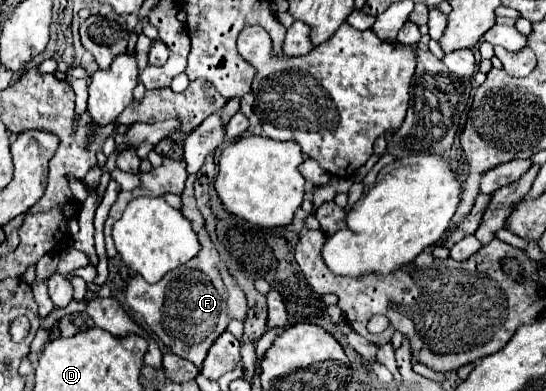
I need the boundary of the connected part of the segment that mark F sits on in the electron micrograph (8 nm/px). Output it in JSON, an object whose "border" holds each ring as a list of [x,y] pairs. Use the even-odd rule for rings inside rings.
{"border":[[[195,176],[187,178],[185,190],[181,194],[181,214],[193,224],[193,230],[201,242],[201,252],[187,262],[189,270],[171,270],[171,274],[163,276],[161,282],[149,284],[141,276],[135,276],[127,286],[127,304],[143,316],[147,328],[177,356],[191,360],[197,368],[201,368],[207,350],[219,338],[219,334],[227,328],[231,318],[243,320],[247,316],[247,302],[243,290],[227,272],[223,260],[219,258],[215,246],[211,244],[205,228],[203,216],[197,210],[195,194],[193,194]]]}

